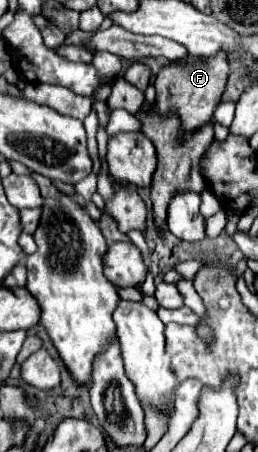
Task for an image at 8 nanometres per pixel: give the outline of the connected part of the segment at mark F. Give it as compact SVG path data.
M221 51L213 57L187 55L183 59L171 61L169 65L165 65L159 71L159 75L153 83L155 91L157 91L155 105L159 107L161 113L167 113L167 109L179 109L179 113L183 113L183 121L187 121L187 125L203 125L203 121L207 121L207 117L213 117L213 111L221 101L221 95L223 95L225 83L227 83L227 75L229 75L229 59L227 59L225 51Z

